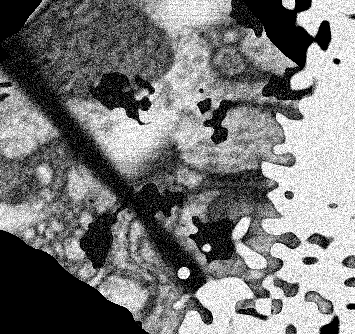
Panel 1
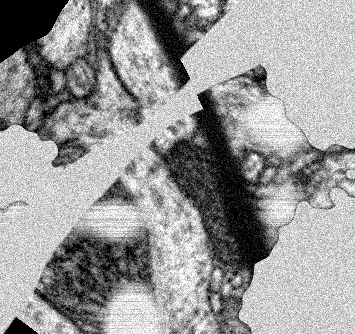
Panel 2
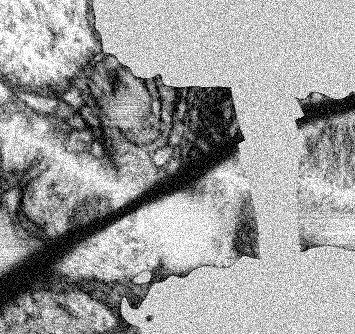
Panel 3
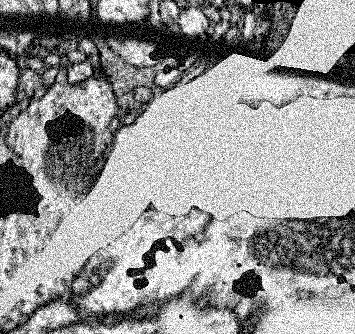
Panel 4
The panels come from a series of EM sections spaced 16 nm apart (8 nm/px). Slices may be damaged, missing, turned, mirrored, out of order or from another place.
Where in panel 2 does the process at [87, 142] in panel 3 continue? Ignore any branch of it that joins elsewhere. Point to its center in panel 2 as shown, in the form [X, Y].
[250, 168]

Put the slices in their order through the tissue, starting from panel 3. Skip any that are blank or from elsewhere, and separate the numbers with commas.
3, 2, 4, 1

